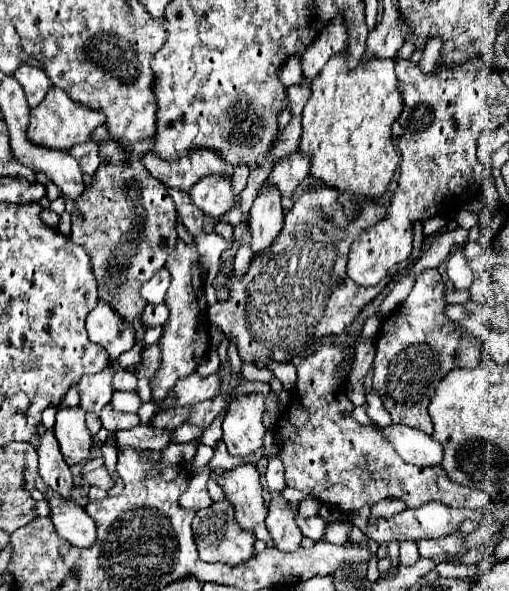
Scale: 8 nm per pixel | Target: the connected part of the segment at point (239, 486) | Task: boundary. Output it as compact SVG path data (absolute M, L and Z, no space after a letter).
M241 464L225 472L219 480L219 486L225 492L225 498L235 506L235 518L241 528L255 534L257 540L263 540L267 546L273 546L269 530L265 528L263 496L259 484L259 472L253 464Z

